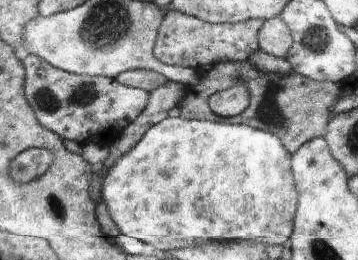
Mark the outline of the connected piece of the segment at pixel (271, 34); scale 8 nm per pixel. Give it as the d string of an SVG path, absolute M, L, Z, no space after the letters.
M282 16L264 19L264 26L258 34L258 42L260 42L262 52L268 52L268 54L278 56L278 58L286 58L293 38L290 28L282 20Z

